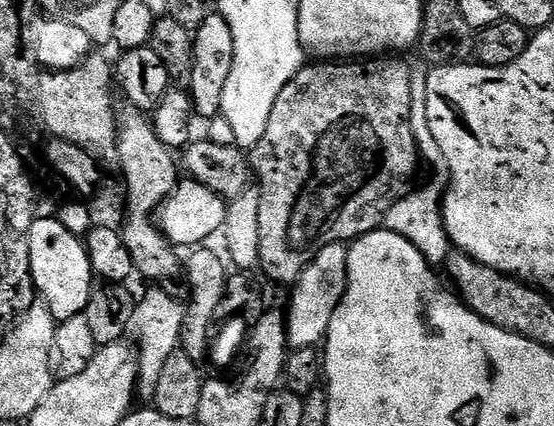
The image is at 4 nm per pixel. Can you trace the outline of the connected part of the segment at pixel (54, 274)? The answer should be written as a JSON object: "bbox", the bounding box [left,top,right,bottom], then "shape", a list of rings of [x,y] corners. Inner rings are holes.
{"bbox":[27,217,93,323],"shape":[[[36,217],[27,229],[27,251],[31,278],[40,299],[44,298],[45,309],[54,316],[56,323],[83,314],[89,304],[89,292],[93,281],[90,256],[84,239],[69,232],[58,217]]]}

